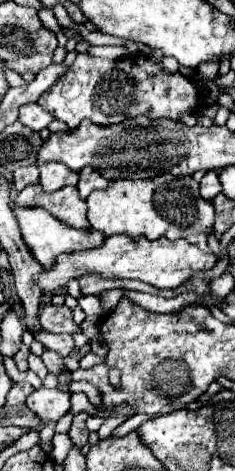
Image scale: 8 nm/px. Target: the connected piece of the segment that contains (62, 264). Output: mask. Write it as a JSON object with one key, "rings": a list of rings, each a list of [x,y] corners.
{"rings":[[[113,235],[107,237],[105,243],[93,251],[83,251],[75,255],[59,255],[59,263],[53,271],[43,271],[37,277],[37,283],[45,291],[57,291],[67,285],[69,279],[75,279],[85,273],[101,273],[107,279],[119,277],[119,279],[139,279],[143,283],[149,283],[153,287],[179,287],[185,281],[189,281],[199,271],[209,271],[217,263],[215,253],[195,251],[195,245],[187,239],[169,241],[169,239],[157,239],[149,241],[145,237],[131,239],[129,235]]]}

